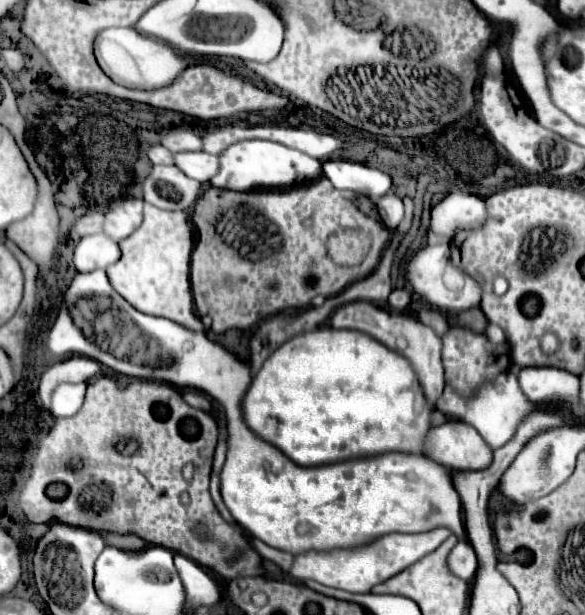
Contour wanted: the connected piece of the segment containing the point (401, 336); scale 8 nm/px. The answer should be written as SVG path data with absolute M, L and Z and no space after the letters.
M354 301L354 303L338 307L334 311L330 323L334 329L358 329L362 333L368 333L374 339L378 339L380 343L384 343L388 349L400 351L400 355L408 357L416 369L416 375L418 375L418 381L424 389L426 399L432 405L436 405L436 401L440 399L442 389L444 389L444 367L442 367L442 359L440 359L442 339L430 327L422 325L420 321L416 321L412 317L384 311L368 301Z

